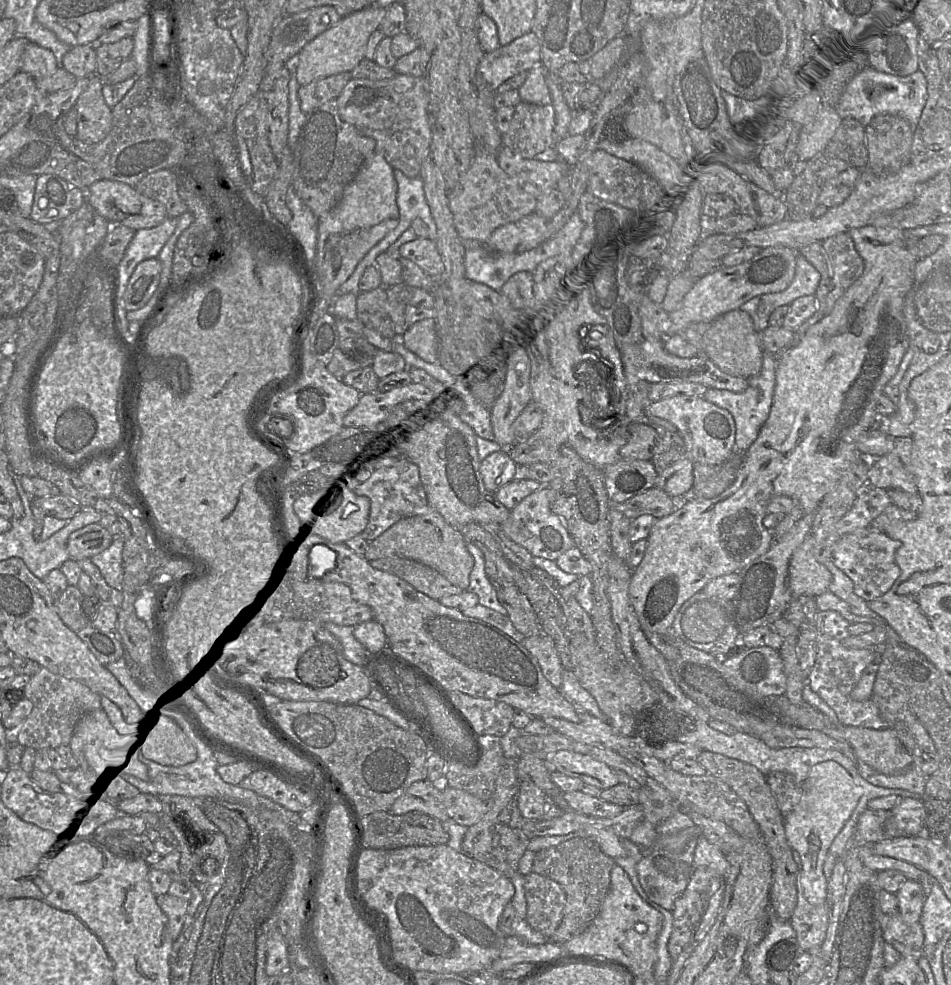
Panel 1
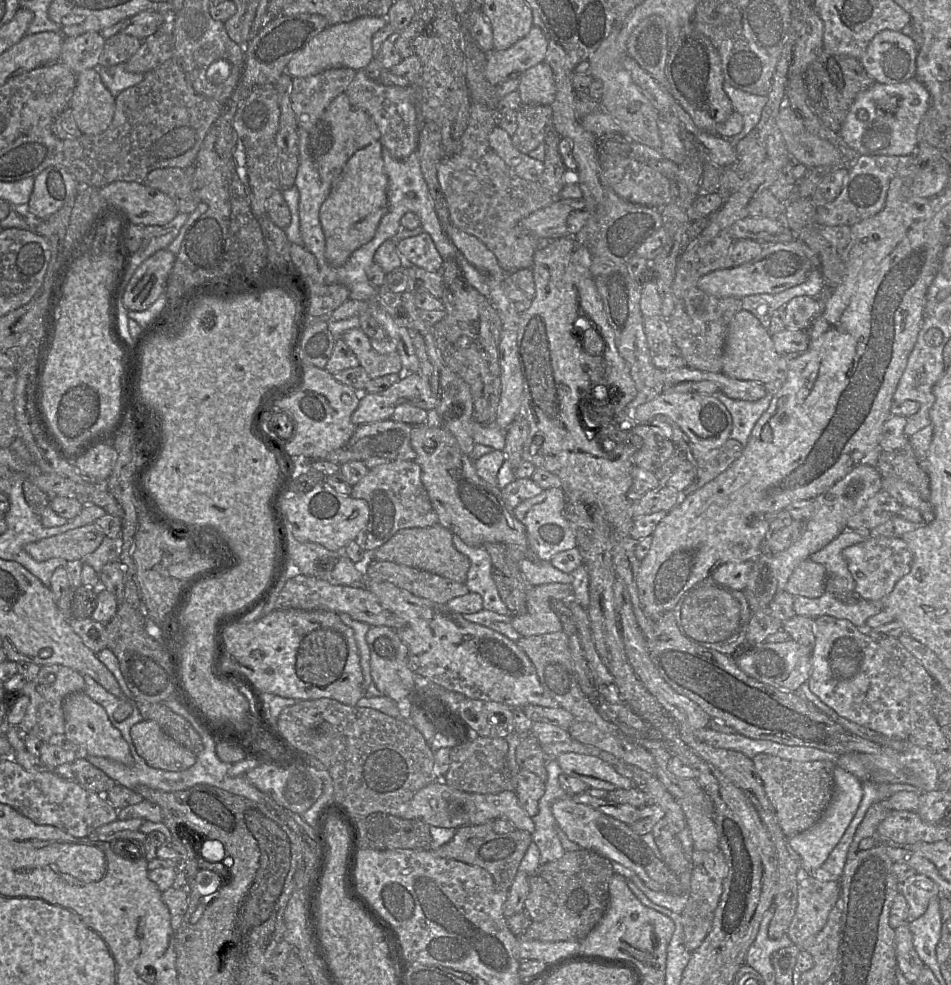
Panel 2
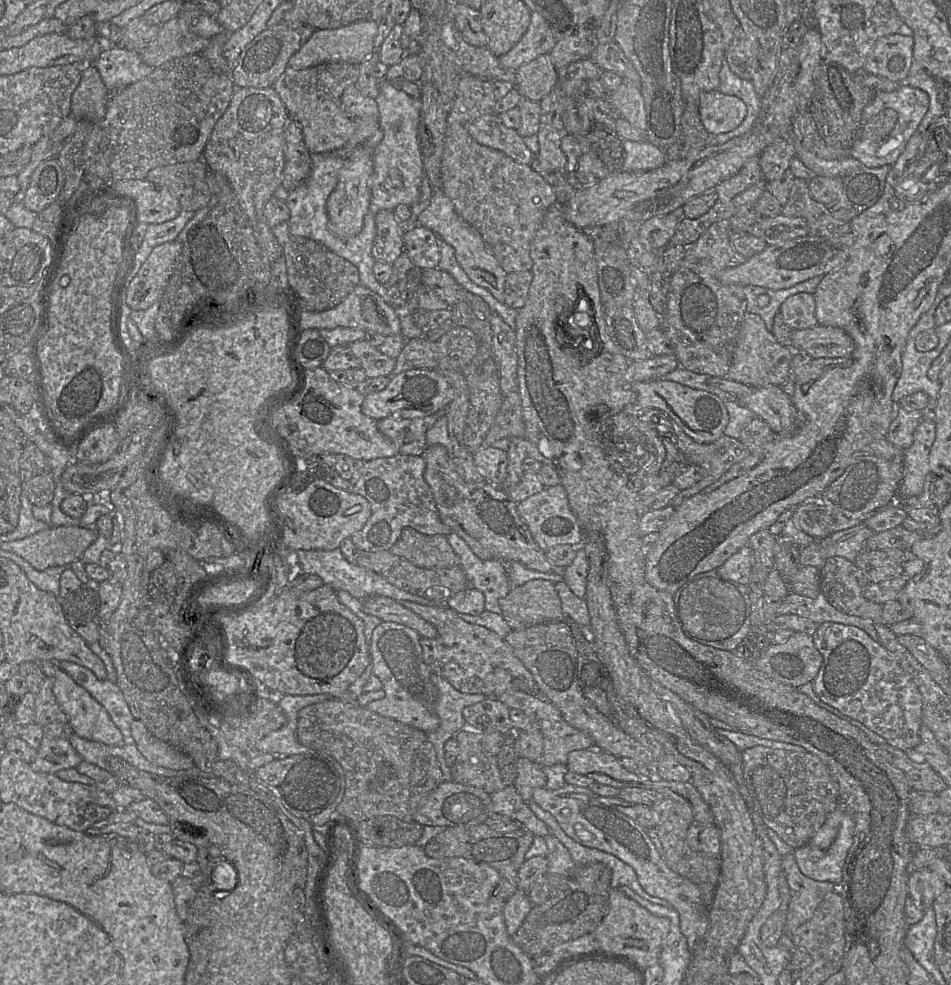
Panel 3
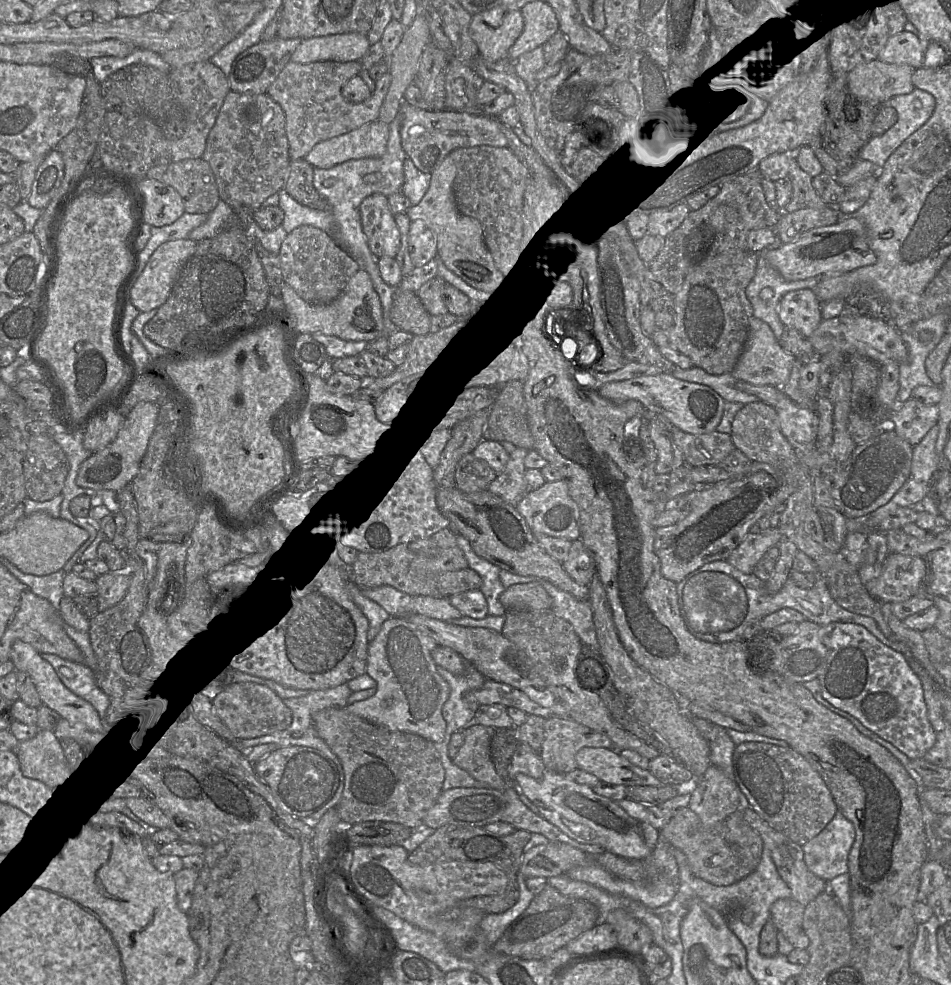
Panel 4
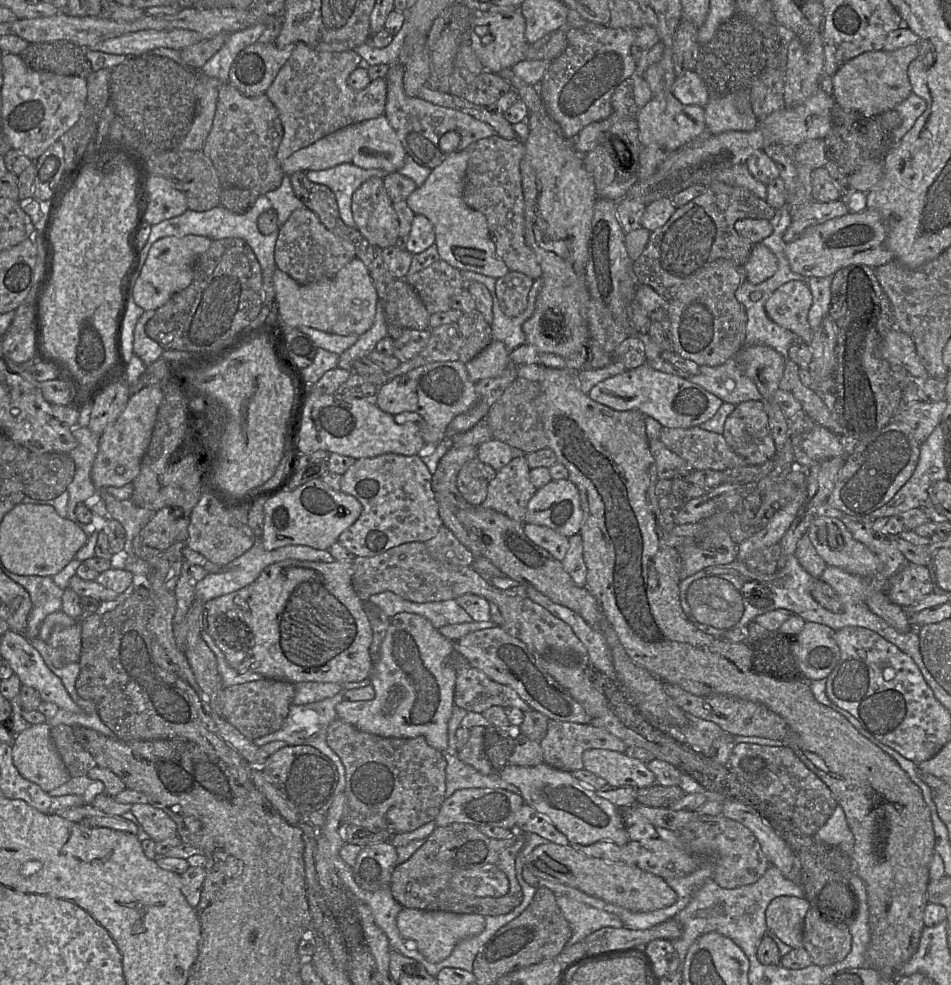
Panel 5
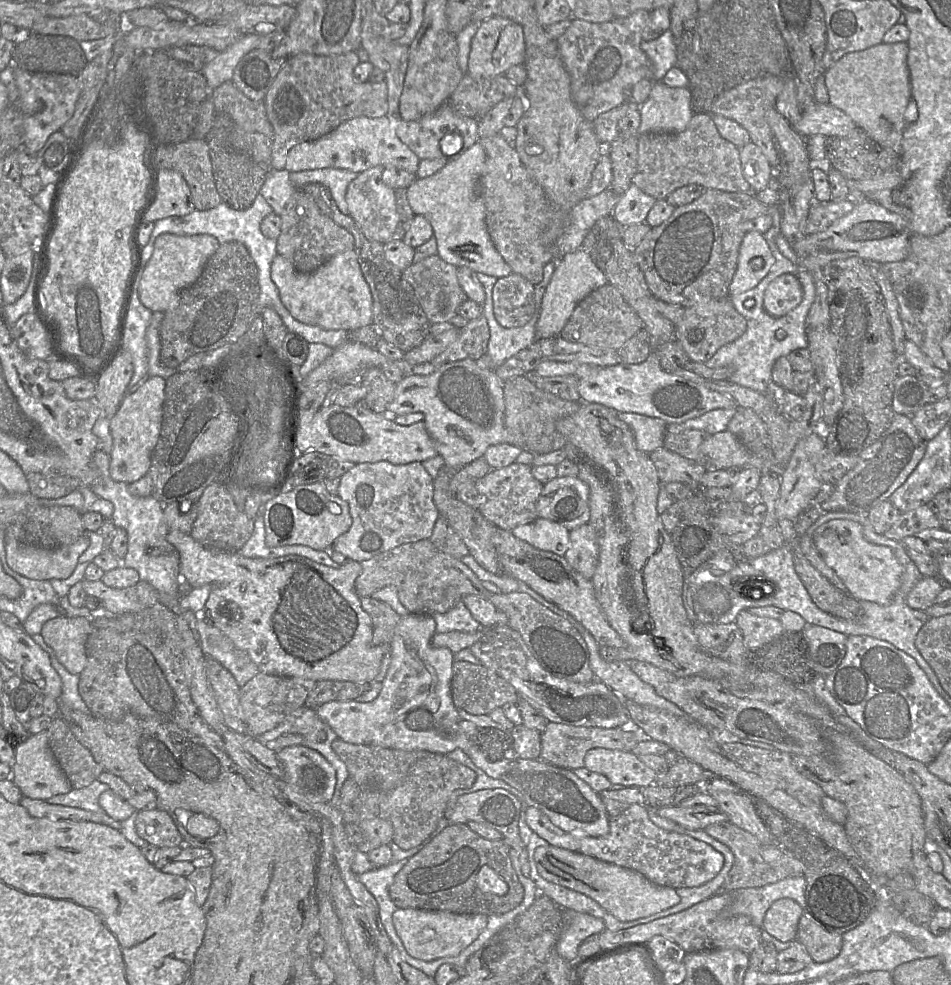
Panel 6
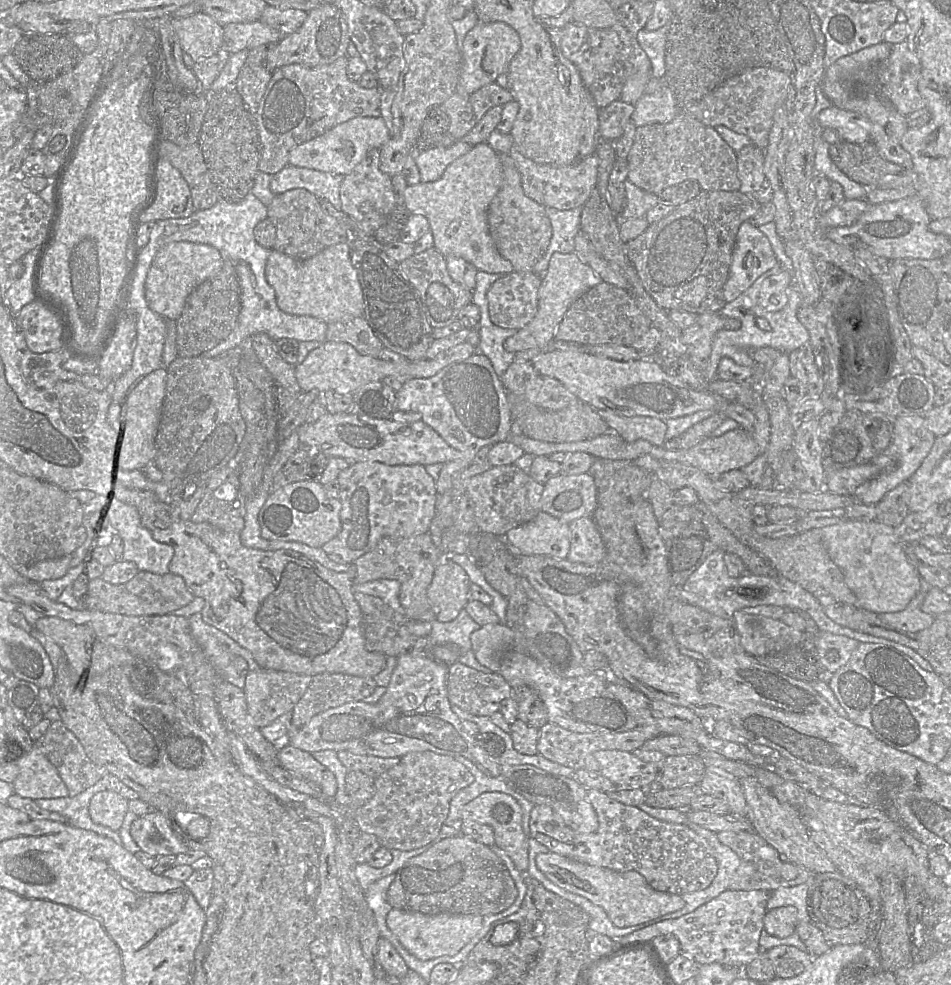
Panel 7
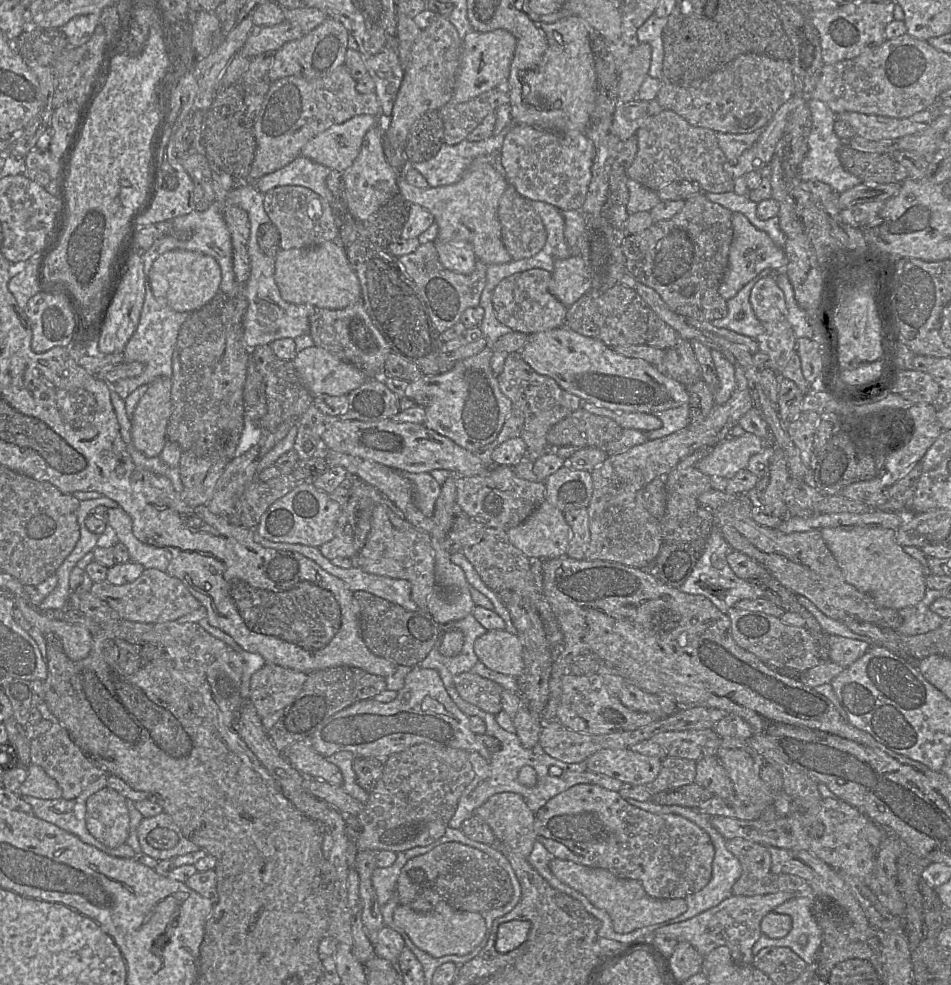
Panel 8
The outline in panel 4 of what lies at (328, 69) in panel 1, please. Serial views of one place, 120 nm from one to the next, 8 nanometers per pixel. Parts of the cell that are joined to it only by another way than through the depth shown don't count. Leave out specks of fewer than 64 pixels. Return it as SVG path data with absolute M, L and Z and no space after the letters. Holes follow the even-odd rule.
M357 32L306 38L290 60L301 64L326 60L361 61L370 46L367 35Z

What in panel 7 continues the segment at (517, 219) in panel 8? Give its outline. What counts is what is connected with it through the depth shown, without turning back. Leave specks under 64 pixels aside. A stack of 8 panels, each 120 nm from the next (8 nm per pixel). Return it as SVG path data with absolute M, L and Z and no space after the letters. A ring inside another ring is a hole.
M509 154L499 156L503 170L503 182L488 207L489 232L498 252L511 262L514 271L533 271L535 264L545 255L550 245L552 238L551 222L545 207L525 195L521 175L514 160Z

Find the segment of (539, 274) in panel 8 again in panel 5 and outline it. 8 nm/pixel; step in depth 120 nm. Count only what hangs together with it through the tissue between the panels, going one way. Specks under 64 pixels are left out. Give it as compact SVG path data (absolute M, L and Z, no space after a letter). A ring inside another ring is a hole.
M509 271L507 275L496 279L495 293L499 306L507 317L517 317L526 309L533 282L517 271Z

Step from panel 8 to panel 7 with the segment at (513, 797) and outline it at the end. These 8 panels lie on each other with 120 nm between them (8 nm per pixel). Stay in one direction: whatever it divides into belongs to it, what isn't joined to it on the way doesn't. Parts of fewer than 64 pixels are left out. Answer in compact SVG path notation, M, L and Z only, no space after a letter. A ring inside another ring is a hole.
M486 792L467 803L461 812L462 821L474 821L492 827L495 845L503 850L521 872L527 872L529 837L522 827L522 809L518 802L503 792Z

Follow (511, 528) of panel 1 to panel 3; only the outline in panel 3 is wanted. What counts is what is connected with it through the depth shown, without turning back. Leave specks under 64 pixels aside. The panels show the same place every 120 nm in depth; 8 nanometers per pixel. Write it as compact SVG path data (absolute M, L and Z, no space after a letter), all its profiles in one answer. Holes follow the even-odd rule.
M561 484L545 487L542 491L517 503L517 512L544 552L556 545L579 547L583 542L583 530L570 509L566 490Z

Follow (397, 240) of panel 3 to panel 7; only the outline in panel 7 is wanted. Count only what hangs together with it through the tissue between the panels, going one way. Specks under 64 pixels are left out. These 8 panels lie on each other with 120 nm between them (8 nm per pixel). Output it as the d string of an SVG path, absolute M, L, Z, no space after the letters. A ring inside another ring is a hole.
M371 149L366 157L347 175L340 186L342 211L350 216L362 230L373 236L396 206L392 178L380 170L380 150Z

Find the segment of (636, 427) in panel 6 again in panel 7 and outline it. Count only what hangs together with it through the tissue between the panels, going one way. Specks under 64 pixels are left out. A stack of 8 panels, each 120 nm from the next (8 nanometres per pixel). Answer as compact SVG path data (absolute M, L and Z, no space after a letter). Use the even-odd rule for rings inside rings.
M597 410L598 415L606 421L610 430L627 442L646 440L656 446L663 446L667 424L665 421L649 416L625 417Z

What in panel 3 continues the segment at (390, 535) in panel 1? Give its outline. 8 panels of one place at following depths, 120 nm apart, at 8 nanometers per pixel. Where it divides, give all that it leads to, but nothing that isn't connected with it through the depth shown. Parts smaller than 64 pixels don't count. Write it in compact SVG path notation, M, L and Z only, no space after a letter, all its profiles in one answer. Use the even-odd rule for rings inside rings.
M411 527L401 530L389 551L423 568L449 568L459 564L447 536L425 535Z

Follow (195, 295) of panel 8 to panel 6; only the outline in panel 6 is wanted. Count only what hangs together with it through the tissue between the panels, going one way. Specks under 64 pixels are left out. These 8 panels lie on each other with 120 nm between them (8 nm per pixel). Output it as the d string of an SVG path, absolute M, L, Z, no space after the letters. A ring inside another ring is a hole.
M162 234L154 244L152 257L147 263L139 284L139 299L151 312L165 312L177 300L179 293L193 285L201 276L208 260L219 248L219 241L207 234Z

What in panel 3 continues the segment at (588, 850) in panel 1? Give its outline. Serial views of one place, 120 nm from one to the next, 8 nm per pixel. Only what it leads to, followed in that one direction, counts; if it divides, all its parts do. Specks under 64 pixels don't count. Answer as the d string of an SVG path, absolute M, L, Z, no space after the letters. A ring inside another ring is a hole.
M602 863L575 866L568 874L548 874L547 879L548 898L532 906L516 933L511 936L512 941L530 957L549 953L556 945L592 933L608 909L611 870Z

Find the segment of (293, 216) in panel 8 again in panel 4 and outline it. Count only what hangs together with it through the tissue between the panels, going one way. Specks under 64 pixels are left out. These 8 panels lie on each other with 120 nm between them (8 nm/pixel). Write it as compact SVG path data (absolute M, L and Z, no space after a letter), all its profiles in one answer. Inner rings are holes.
M301 225L287 234L279 252L283 280L310 304L329 304L360 269L357 261L325 231Z

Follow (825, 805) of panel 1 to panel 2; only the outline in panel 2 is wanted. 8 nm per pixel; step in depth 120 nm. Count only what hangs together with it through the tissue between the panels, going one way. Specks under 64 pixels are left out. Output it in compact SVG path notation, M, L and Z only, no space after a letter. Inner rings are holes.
M834 766L831 802L812 827L787 839L790 848L799 855L803 869L812 872L826 861L853 819L862 796L862 781L841 767Z

